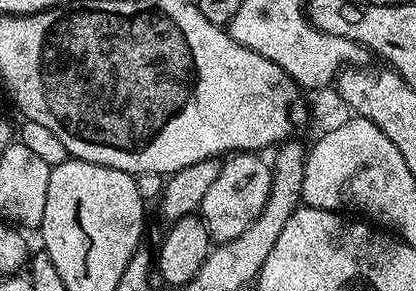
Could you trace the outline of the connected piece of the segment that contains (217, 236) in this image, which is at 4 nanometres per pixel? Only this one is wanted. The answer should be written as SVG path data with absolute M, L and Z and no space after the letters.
M235 152L222 163L219 178L215 178L215 183L208 188L199 209L201 221L209 231L210 241L225 244L231 238L239 238L239 234L243 234L243 230L247 230L247 226L259 218L263 206L267 206L273 185L273 169L270 161L263 157L251 152Z

